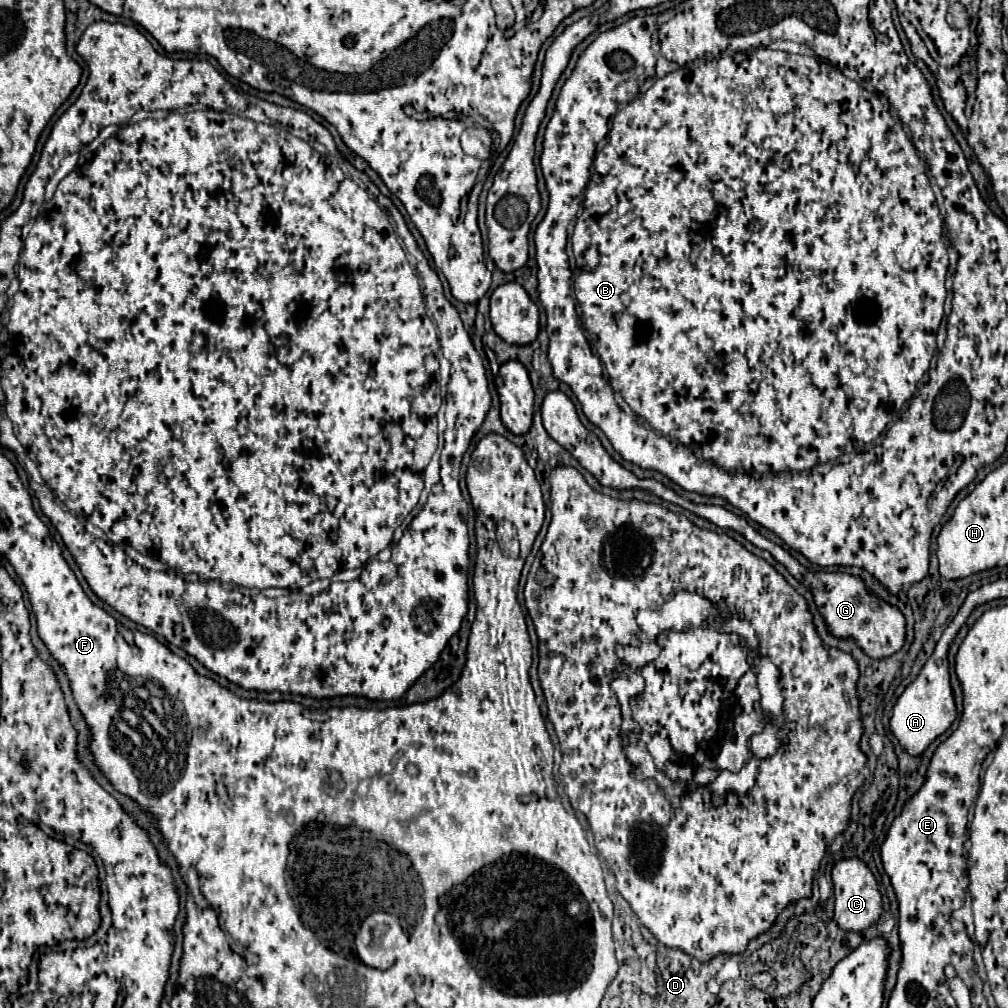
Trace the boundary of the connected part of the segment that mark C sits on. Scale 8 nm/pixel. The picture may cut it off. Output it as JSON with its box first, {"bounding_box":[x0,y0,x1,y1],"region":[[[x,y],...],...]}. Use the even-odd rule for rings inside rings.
{"bounding_box":[832,857,882,931],"region":[[[858,857],[842,859],[832,867],[832,883],[834,883],[834,919],[844,931],[864,931],[870,927],[882,913],[882,897],[878,891],[878,883],[872,871]]]}

